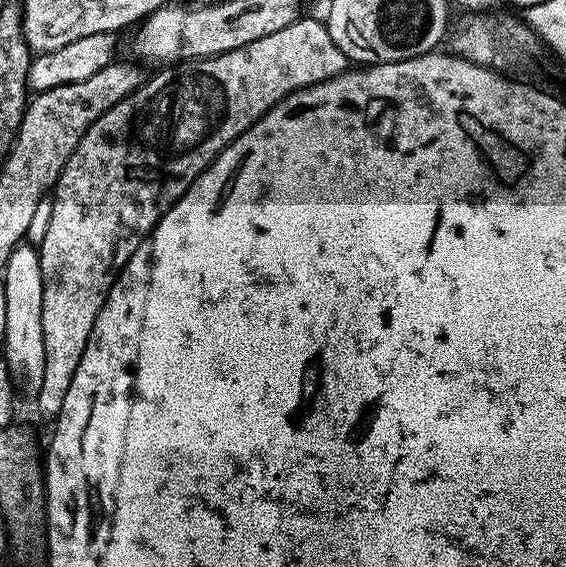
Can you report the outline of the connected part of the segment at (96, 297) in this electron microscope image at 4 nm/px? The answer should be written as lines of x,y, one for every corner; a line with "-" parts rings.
301,17
293,21
293,25
280,29
278,33
269,33
269,37
261,37
257,41
249,41
249,45
241,45
241,49
226,51
220,55
211,55
208,59
188,59
186,63
164,66
155,76
148,78
132,95
125,97
117,105
113,105
99,118
90,129
83,134
81,141
75,147
75,152
69,157
65,169
59,175
59,182
53,188
53,217
49,217
49,230
45,233
45,241
37,245
41,261
41,277
43,292
41,293
41,329
45,332
45,378
41,380
41,389
37,396
39,411
43,415
58,417
61,405
65,405
65,393
69,393
69,385
73,385
73,373
77,373
77,365
81,365
81,353
85,353
89,333
93,333
93,325
97,321
97,313
105,305
111,286
119,277
119,272
133,257
137,245
151,234
157,221
187,192
205,168
229,146
241,133
245,133
257,122
266,111
273,109
287,95
299,91
302,87
311,87
315,83
324,83
348,70
349,60
337,45
333,45
333,37
329,37
326,22

